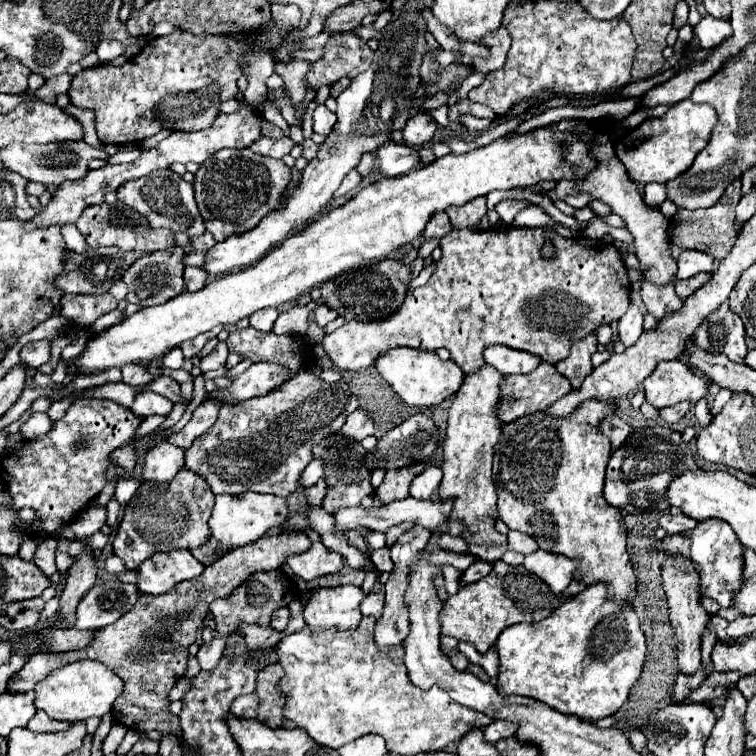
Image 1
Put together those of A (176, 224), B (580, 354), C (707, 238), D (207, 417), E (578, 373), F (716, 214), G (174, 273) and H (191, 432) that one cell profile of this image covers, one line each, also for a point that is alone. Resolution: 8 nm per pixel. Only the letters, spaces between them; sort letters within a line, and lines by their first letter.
A
B E
C F
D H
G

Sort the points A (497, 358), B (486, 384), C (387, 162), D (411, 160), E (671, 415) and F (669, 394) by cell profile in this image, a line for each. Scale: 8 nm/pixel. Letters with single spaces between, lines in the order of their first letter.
A
B
C D
E
F

